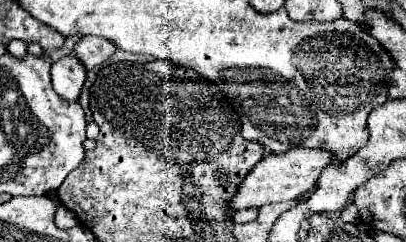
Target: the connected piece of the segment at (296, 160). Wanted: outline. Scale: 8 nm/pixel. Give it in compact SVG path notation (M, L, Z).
M293 149L279 155L265 155L261 163L257 163L257 167L249 171L249 175L241 181L237 193L231 197L227 217L231 217L241 209L259 209L267 203L291 201L291 199L297 199L299 195L309 193L309 189L317 183L321 171L327 165L331 165L329 153L321 149Z

